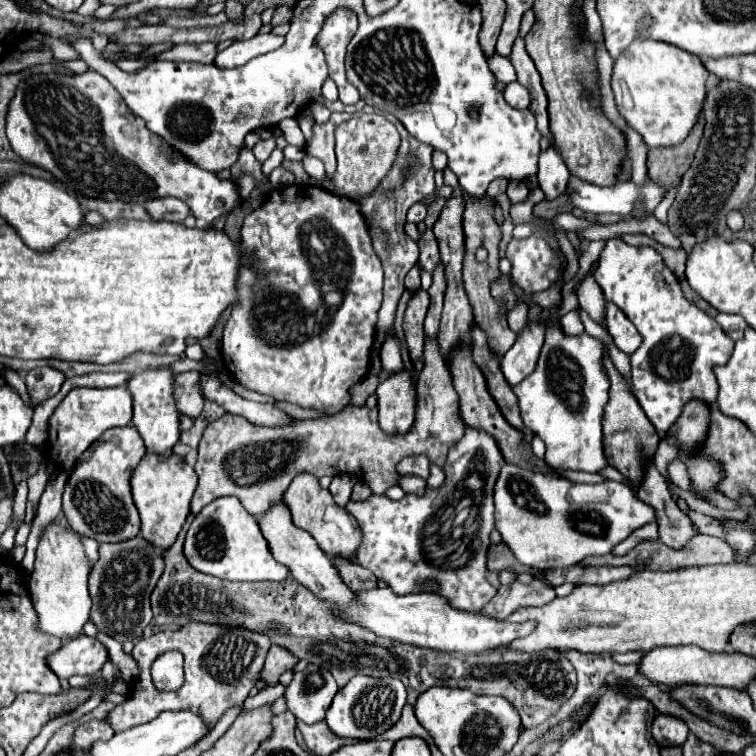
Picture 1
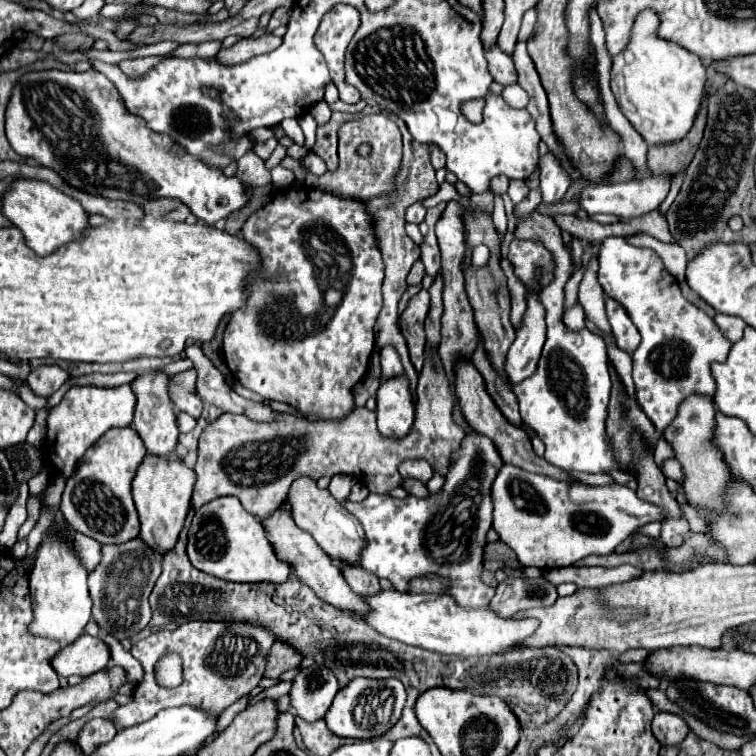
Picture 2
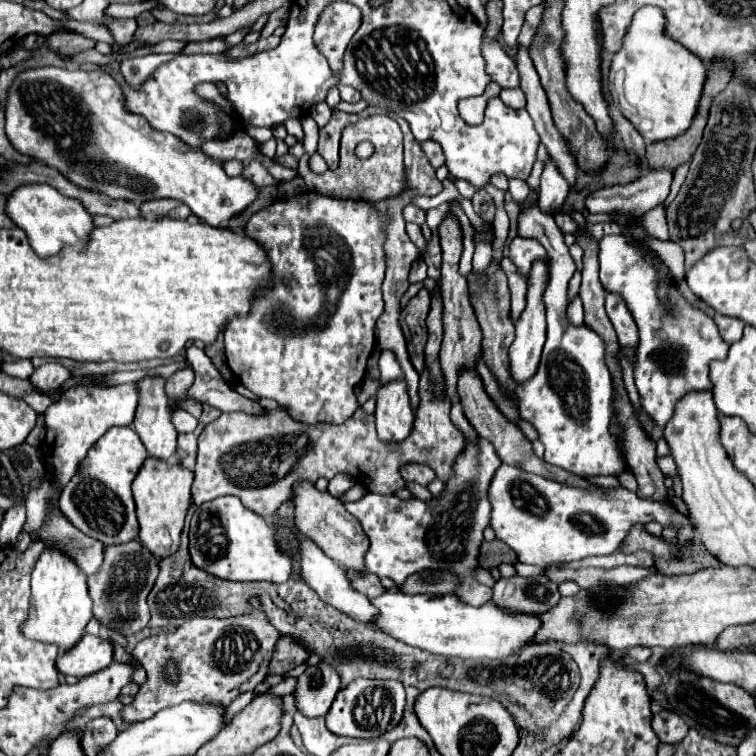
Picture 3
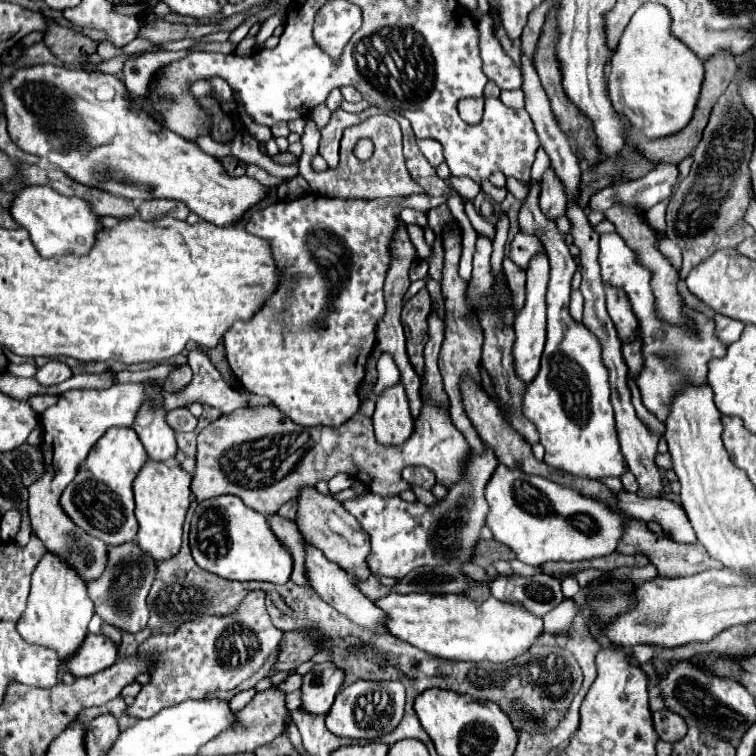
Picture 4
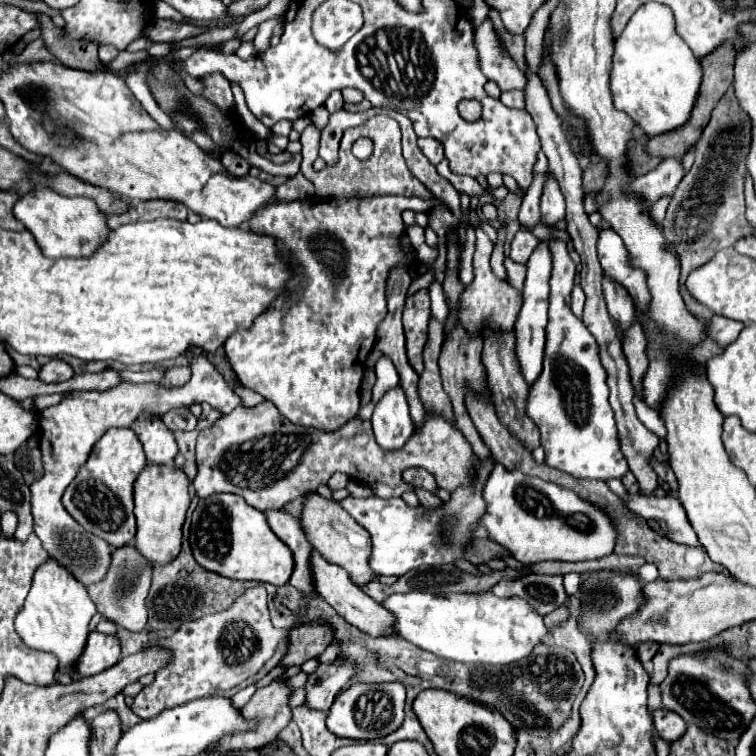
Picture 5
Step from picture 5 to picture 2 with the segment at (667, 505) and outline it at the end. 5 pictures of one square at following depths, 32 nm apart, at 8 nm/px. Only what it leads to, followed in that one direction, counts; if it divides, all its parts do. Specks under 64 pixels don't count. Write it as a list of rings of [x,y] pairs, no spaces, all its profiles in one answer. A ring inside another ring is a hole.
[[[504,464],[492,486],[494,530],[506,542],[520,564],[540,570],[572,566],[592,554],[612,554],[636,528],[664,518],[660,508],[636,496],[622,484],[586,486],[560,482],[550,476],[526,472],[518,466]]]

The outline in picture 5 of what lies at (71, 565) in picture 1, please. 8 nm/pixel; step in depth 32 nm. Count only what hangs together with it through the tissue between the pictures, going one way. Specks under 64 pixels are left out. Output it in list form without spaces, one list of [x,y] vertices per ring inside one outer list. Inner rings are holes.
[[[48,558],[32,578],[30,594],[24,602],[24,608],[16,616],[16,632],[20,634],[26,646],[52,652],[60,660],[60,670],[70,674],[72,680],[80,680],[80,676],[72,666],[84,650],[90,632],[88,622],[94,614],[96,606],[90,600],[86,588],[80,586],[80,582],[76,582],[76,578],[72,578],[72,574],[64,570],[64,566]]]

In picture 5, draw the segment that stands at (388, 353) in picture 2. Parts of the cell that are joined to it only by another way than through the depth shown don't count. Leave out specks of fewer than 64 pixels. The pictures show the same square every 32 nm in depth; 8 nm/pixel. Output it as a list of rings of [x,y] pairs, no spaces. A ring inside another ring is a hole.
[[[382,356],[376,364],[376,384],[372,390],[372,402],[378,402],[384,396],[384,392],[388,392],[396,384],[398,384],[396,366],[388,356]]]

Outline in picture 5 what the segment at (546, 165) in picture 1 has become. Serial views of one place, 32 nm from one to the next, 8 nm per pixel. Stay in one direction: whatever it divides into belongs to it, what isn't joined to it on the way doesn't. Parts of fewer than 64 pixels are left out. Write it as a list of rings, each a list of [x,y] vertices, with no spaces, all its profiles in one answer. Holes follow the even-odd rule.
[[[548,174],[548,182],[544,184],[544,194],[540,198],[540,210],[542,210],[542,218],[544,222],[548,222],[550,226],[554,226],[558,220],[564,218],[566,214],[566,204],[564,204],[564,196],[560,194],[560,186],[558,182],[552,178],[552,174]]]

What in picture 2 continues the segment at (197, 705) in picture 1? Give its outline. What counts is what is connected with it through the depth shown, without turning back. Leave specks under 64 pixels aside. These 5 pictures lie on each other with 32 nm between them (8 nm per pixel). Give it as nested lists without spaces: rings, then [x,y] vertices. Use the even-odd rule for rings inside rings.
[[[192,620],[178,630],[160,630],[132,646],[132,656],[140,660],[144,678],[132,694],[132,702],[118,706],[114,712],[114,726],[118,730],[154,718],[164,708],[174,706],[200,706],[200,710],[212,710],[220,716],[230,704],[250,694],[250,690],[262,680],[270,646],[274,644],[272,632],[260,626],[248,626],[244,622],[202,622]],[[176,652],[184,660],[184,682],[178,688],[160,688],[154,678],[154,664],[160,656]]]

